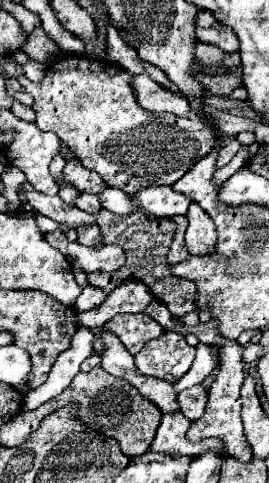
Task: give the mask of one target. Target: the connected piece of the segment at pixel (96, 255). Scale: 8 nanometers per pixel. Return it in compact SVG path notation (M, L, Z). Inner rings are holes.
M47 234L47 242L53 244L53 248L61 250L73 268L81 266L85 272L103 270L113 274L125 264L125 252L117 244L103 248L85 248L79 242L69 242L65 234Z

